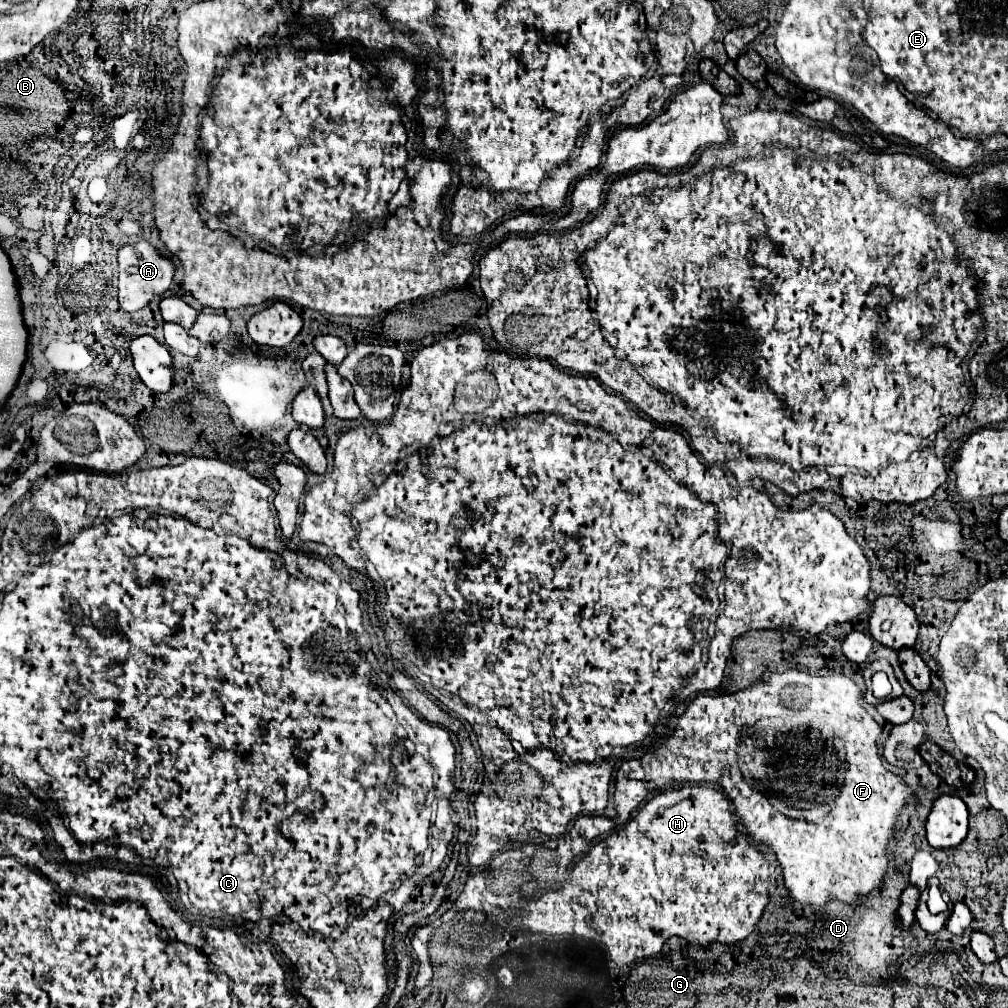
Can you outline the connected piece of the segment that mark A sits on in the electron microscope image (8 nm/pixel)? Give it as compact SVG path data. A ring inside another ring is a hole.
M138 241L134 245L126 245L118 251L118 265L120 265L120 283L118 283L118 301L120 307L128 313L134 313L146 307L154 297L162 297L172 281L174 281L174 263L172 259L164 257L154 245L148 241Z

